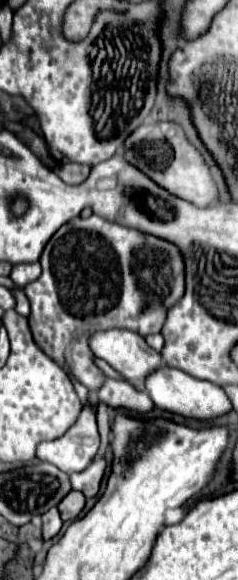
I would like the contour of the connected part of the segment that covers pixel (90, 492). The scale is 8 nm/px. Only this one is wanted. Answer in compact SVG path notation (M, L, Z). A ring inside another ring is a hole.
M98 458L86 470L70 476L72 488L74 490L80 490L86 498L94 498L98 494L98 490L100 490L104 472L106 472L106 460L104 458Z

